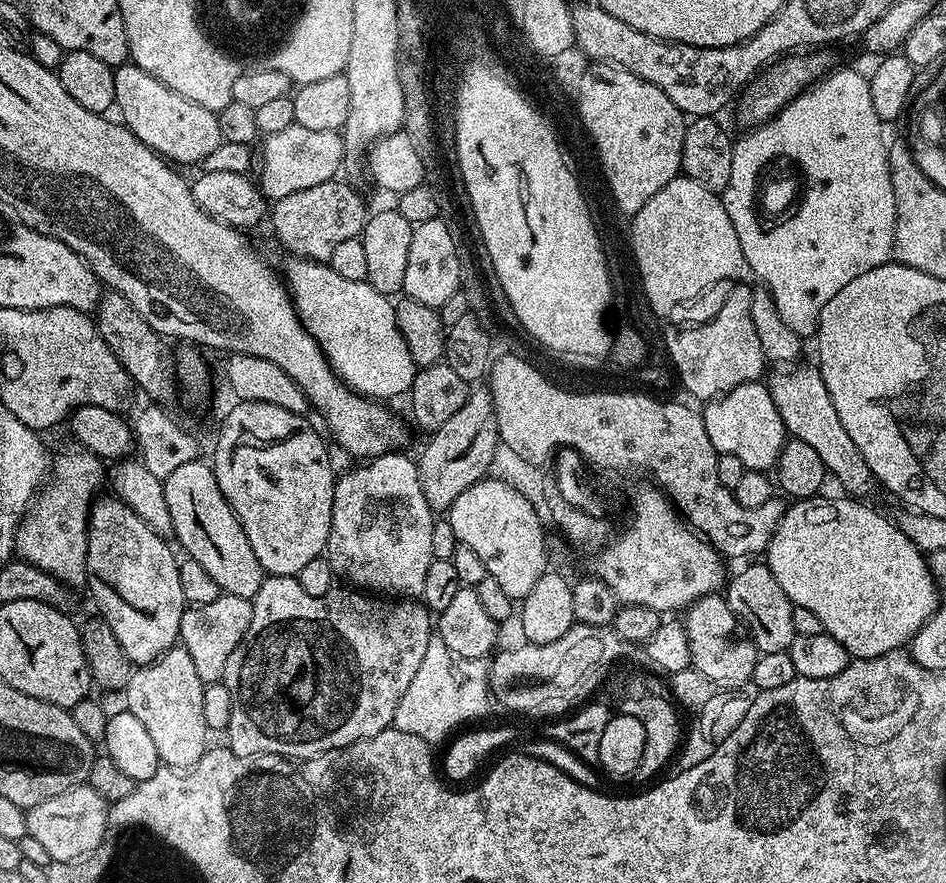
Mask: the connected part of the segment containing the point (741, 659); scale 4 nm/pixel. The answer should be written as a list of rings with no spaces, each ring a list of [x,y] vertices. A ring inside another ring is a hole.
[[[704,596],[701,600],[694,601],[682,616],[682,623],[688,635],[688,645],[692,655],[691,667],[697,668],[716,686],[747,685],[754,674],[758,655],[756,646],[747,638],[739,640],[736,637],[737,625],[735,623],[732,625],[727,624],[724,620],[716,620],[712,624],[712,602],[714,602],[712,596]]]

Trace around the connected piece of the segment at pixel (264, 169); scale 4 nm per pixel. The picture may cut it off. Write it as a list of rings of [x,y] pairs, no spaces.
[[[296,123],[286,126],[282,134],[270,134],[263,137],[264,149],[258,152],[258,183],[261,192],[269,201],[275,202],[286,198],[286,194],[294,194],[294,190],[307,190],[310,186],[318,186],[318,182],[337,179],[339,168],[344,164],[344,137],[340,132],[330,130],[306,130],[306,126]]]

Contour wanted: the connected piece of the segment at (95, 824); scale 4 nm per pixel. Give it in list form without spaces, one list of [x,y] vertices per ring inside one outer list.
[[[87,782],[75,784],[70,790],[54,798],[46,798],[46,802],[38,802],[38,806],[27,809],[28,835],[46,846],[50,858],[57,864],[82,860],[98,850],[106,834],[108,810],[109,805],[100,797],[98,790],[91,788]]]

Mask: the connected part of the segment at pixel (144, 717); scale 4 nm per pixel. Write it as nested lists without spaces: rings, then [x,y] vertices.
[[[173,646],[167,652],[163,652],[152,664],[137,667],[132,673],[130,682],[122,690],[122,697],[126,703],[127,711],[134,714],[134,718],[142,721],[146,726],[154,747],[158,750],[158,758],[161,765],[169,768],[189,768],[202,758],[202,754],[210,747],[210,730],[206,726],[206,718],[202,715],[202,694],[206,685],[202,678],[198,678],[198,669],[194,666],[190,654],[182,646]]]

